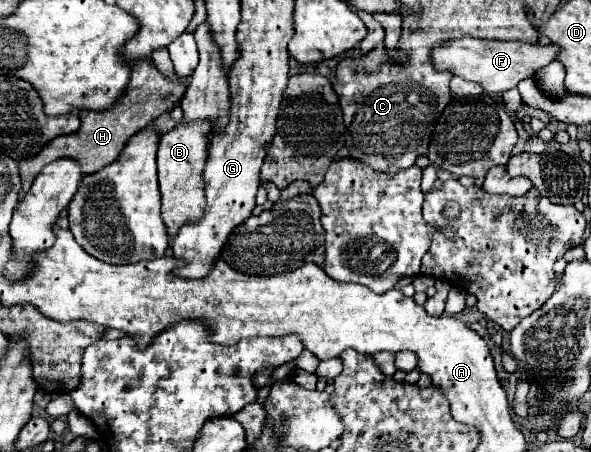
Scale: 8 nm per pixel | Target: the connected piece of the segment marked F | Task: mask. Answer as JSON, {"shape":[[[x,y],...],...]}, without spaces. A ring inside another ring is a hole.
{"shape":[[[455,39],[451,43],[445,43],[441,47],[433,49],[433,63],[441,71],[453,71],[455,75],[475,81],[485,87],[487,93],[503,93],[513,87],[521,79],[533,77],[539,69],[547,67],[551,61],[555,61],[559,55],[557,45],[531,45],[531,43],[521,43],[521,41],[481,41],[481,39]]]}

